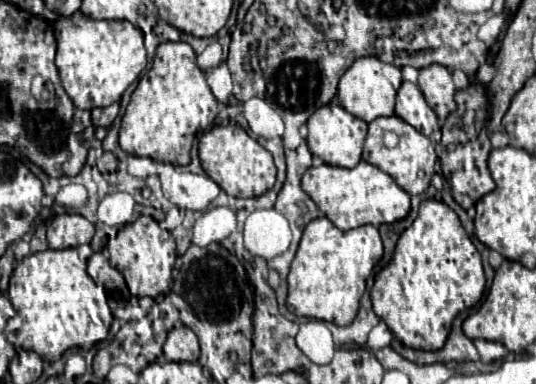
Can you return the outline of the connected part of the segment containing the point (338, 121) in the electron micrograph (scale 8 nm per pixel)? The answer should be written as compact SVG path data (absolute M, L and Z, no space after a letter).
M328 103L328 105L316 109L310 115L306 125L308 125L308 137L306 137L308 147L324 163L350 169L350 167L356 167L362 161L362 147L364 147L368 125L362 119L350 115L342 105Z

